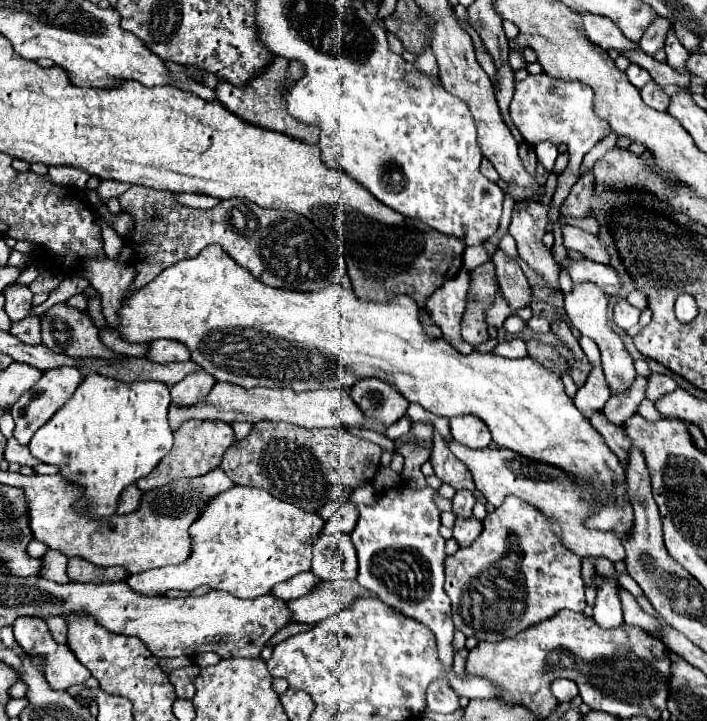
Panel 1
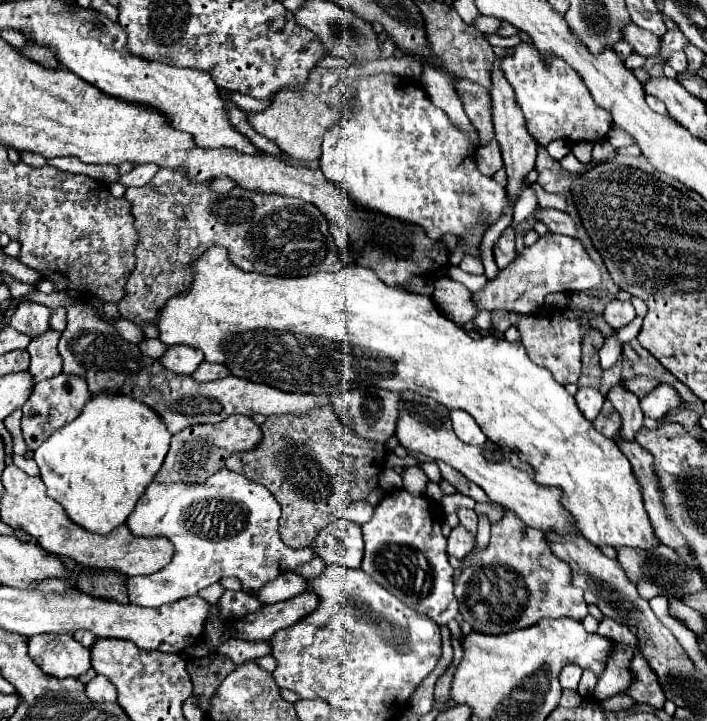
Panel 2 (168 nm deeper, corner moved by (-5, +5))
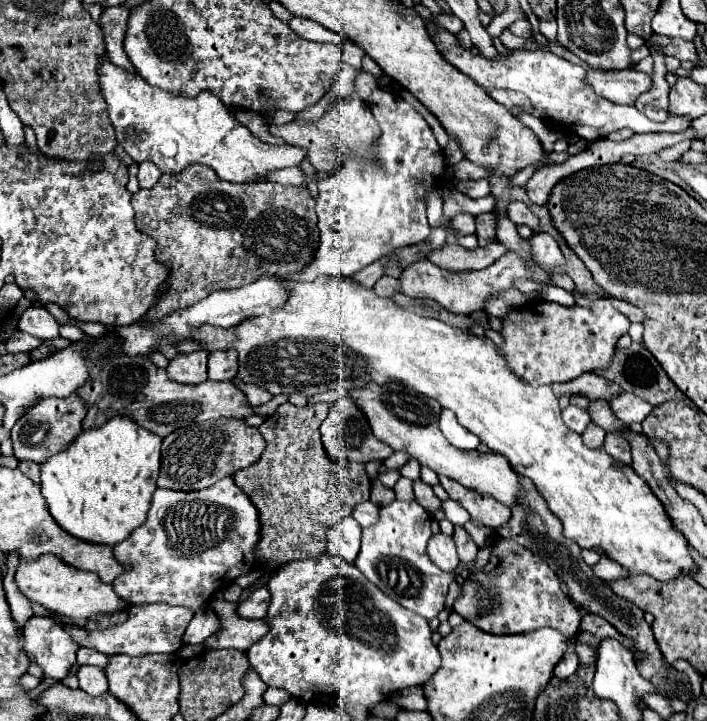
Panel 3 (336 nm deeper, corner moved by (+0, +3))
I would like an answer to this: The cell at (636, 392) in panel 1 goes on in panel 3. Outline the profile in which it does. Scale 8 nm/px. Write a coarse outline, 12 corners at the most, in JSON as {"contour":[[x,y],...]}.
{"contour":[[590,422],[582,432],[584,444],[590,448],[602,446],[606,432]]}

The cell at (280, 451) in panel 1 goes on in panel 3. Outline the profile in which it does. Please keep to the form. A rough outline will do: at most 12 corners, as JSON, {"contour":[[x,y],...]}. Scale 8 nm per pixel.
{"contour":[[286,402],[234,472],[260,512],[258,562],[326,552],[370,498],[364,464],[326,456],[328,404]]}

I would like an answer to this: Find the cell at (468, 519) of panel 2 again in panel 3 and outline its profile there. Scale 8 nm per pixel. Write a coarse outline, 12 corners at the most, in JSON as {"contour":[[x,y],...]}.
{"contour":[[454,526],[458,558],[470,570],[478,546],[464,526]]}

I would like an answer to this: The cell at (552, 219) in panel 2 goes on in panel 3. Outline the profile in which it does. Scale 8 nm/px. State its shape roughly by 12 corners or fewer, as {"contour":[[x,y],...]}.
{"contour":[[520,200],[508,208],[514,224],[540,230],[540,218]]}

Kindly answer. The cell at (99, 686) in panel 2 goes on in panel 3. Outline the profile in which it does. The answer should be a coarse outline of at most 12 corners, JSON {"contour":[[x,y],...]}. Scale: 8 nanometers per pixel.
{"contour":[[80,666],[80,688],[92,696],[108,690],[100,668]]}

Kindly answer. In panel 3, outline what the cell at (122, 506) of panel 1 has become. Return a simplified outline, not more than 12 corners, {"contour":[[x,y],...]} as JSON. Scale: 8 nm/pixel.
{"contour":[[230,476],[158,488],[114,546],[130,606],[198,610],[256,564],[260,516]]}

